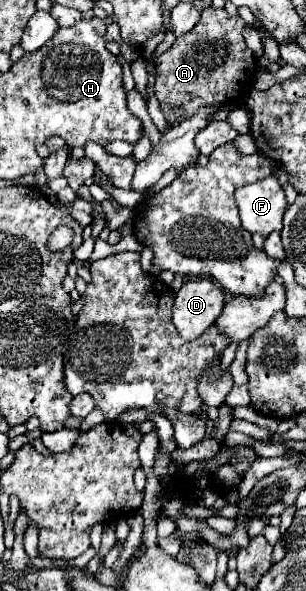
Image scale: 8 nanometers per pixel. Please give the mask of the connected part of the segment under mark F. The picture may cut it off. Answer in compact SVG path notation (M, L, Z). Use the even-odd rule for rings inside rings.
M276 174L236 190L236 202L240 210L240 222L248 232L260 232L262 236L268 236L274 230L282 230L286 196Z

